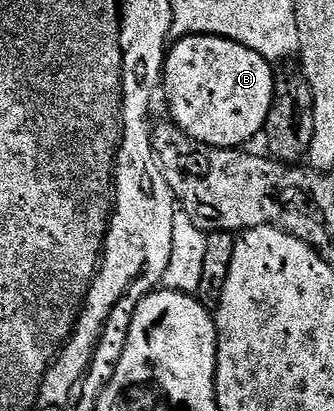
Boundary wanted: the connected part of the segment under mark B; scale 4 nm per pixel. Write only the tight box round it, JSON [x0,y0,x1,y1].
[163,35,277,148]

